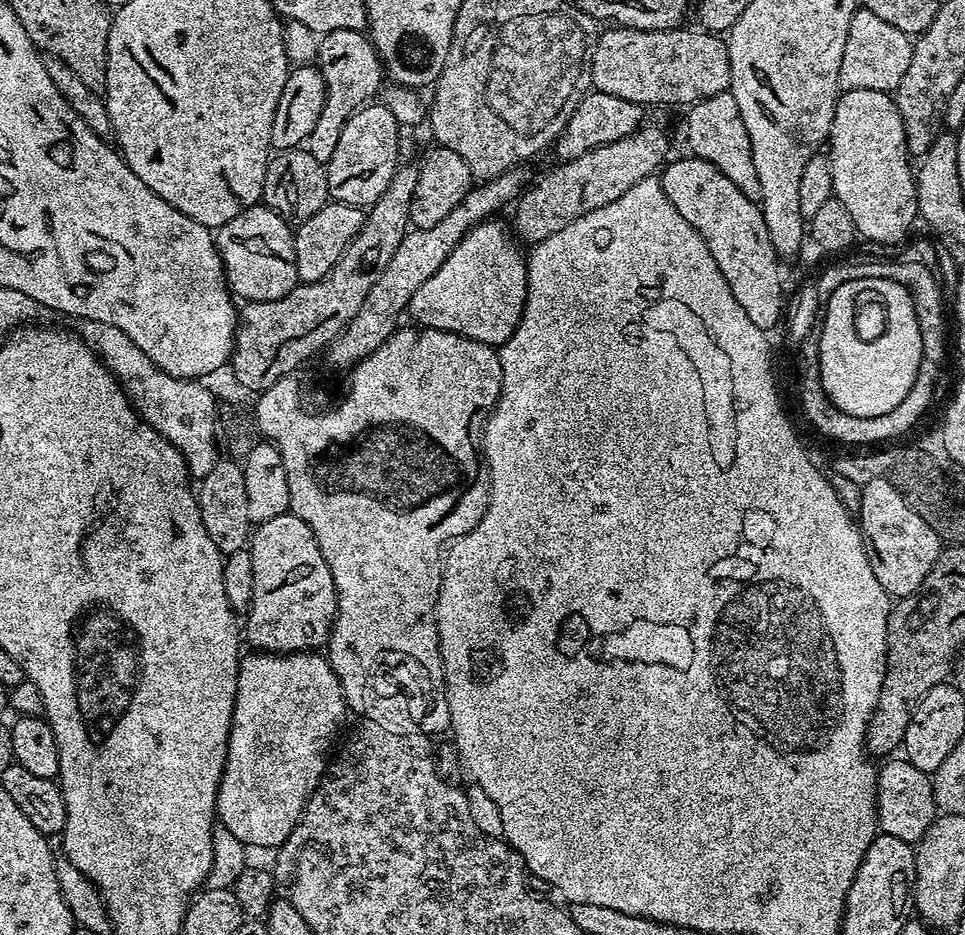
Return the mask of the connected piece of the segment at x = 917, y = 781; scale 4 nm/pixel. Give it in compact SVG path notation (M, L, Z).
M907 758L899 759L889 759L889 764L879 769L876 778L876 819L883 835L902 838L902 842L915 845L924 837L926 830L930 830L938 815L932 776L918 770L918 766L914 766Z

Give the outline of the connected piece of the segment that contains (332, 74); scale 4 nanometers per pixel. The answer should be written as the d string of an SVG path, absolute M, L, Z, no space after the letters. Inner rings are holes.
M332 30L319 37L316 48L317 67L323 74L325 104L318 122L308 135L306 147L319 162L326 164L338 146L339 135L345 122L357 108L373 101L382 82L384 83L383 64L380 53L372 45L371 39L362 30Z

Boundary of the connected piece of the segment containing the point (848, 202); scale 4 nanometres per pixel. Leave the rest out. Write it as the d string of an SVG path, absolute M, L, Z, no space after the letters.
M878 90L844 92L836 102L831 144L832 191L850 210L857 233L873 244L898 243L918 220L918 209L916 177L908 165L910 153L895 99Z

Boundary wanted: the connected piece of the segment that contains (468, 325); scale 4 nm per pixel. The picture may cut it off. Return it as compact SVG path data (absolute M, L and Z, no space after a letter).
M500 218L483 220L450 250L450 258L414 290L407 315L412 315L416 319L413 321L422 328L457 332L493 346L506 343L522 318L528 293L528 262L519 246L513 229L509 225L507 228Z

